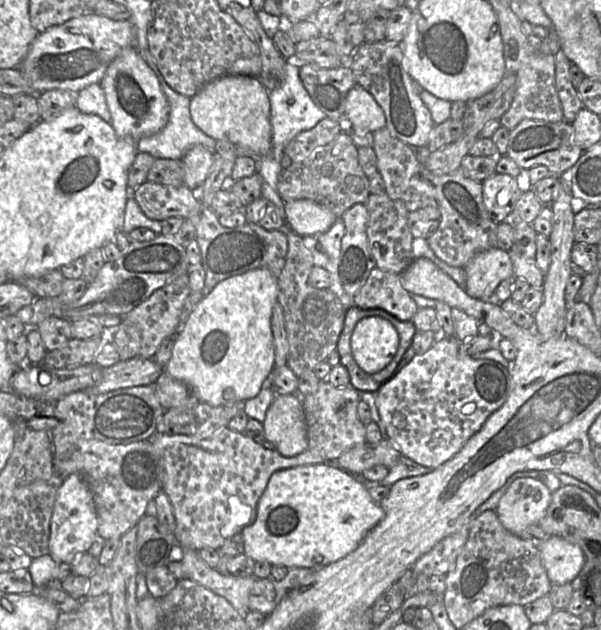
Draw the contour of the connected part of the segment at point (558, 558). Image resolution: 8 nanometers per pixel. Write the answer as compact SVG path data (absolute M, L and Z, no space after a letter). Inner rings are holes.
M554 535L536 545L552 584L571 583L580 573L585 556L578 545Z

